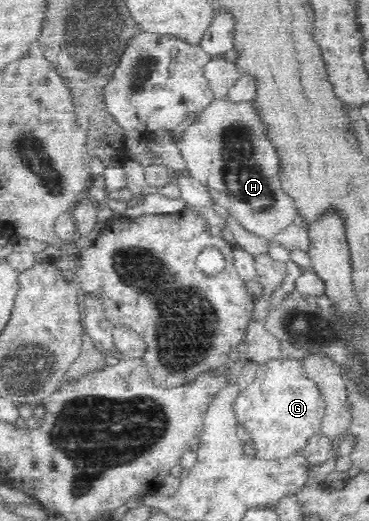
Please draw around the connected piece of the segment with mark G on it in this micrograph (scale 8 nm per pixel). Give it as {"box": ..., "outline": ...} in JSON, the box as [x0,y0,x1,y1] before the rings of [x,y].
{"box":[233,357,325,460],"outline":[[[279,357],[259,366],[252,383],[241,390],[233,409],[239,423],[251,431],[256,455],[281,460],[303,449],[309,438],[319,432],[325,407],[320,388],[307,375],[305,365],[297,359]]]}

